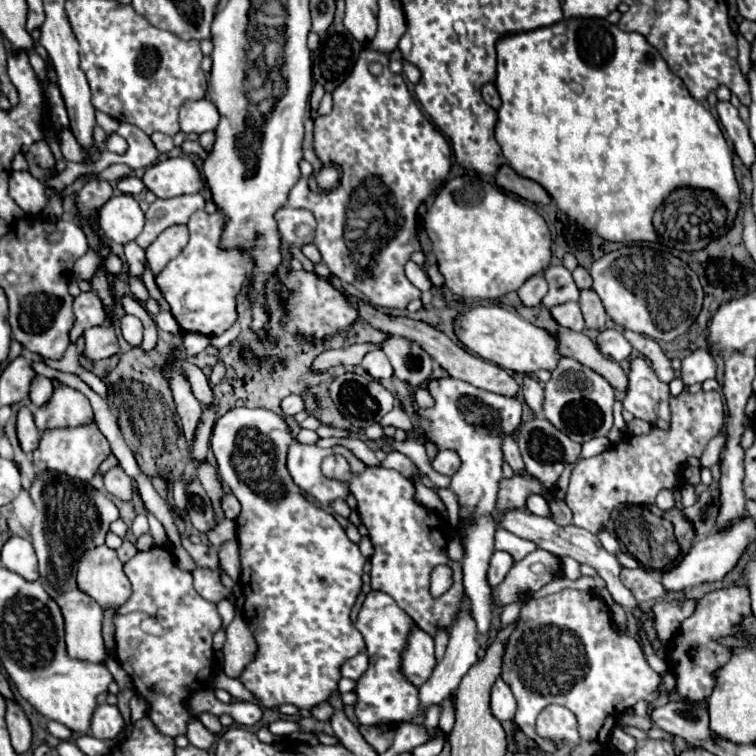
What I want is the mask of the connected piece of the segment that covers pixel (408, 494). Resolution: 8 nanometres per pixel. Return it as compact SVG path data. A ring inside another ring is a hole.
M332 455L324 459L322 471L326 477L350 481L350 493L354 493L358 501L358 513L362 523L368 529L368 537L374 545L372 563L372 589L388 593L412 619L424 629L428 635L434 635L438 629L450 629L456 621L462 607L460 593L460 563L450 561L446 555L448 535L446 521L440 513L424 507L416 501L414 483L400 475L398 471L378 467L366 467L360 475L350 475L350 467L344 457ZM436 565L450 565L454 571L452 587L440 595L430 595L430 571Z

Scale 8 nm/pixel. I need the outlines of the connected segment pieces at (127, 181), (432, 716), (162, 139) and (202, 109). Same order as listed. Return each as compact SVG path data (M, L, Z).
M128 176L118 182L117 188L121 193L135 196L145 189L145 185L141 179Z
M432 705L426 712L424 725L426 726L430 736L434 739L434 731L438 726L442 707L440 705Z
M154 133L152 141L160 153L168 153L175 147L173 138L163 133Z
M200 99L200 101L186 101L180 107L180 127L184 133L204 133L214 131L218 127L220 115L212 101Z

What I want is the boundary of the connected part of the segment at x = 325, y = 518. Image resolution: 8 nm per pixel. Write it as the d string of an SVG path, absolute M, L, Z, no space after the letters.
M238 407L222 415L212 431L210 447L218 461L218 475L238 497L242 511L236 517L236 539L240 543L240 589L244 595L244 621L256 639L256 655L238 677L264 707L284 703L312 709L338 691L340 667L350 657L364 651L364 639L350 621L350 611L362 591L366 557L358 545L346 537L334 515L308 501L286 471L286 453L292 433L282 415L268 409Z

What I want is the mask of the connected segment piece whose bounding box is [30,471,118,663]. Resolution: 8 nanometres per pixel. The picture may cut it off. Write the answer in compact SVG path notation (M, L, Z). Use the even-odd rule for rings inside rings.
M42 471L32 483L32 501L38 511L30 537L38 555L38 581L46 593L60 605L66 621L66 647L70 657L100 663L106 659L106 649L102 641L102 607L76 585L76 563L88 547L98 547L104 543L110 523L118 519L118 509L102 491L94 489L82 479L72 479L70 475L58 471Z

